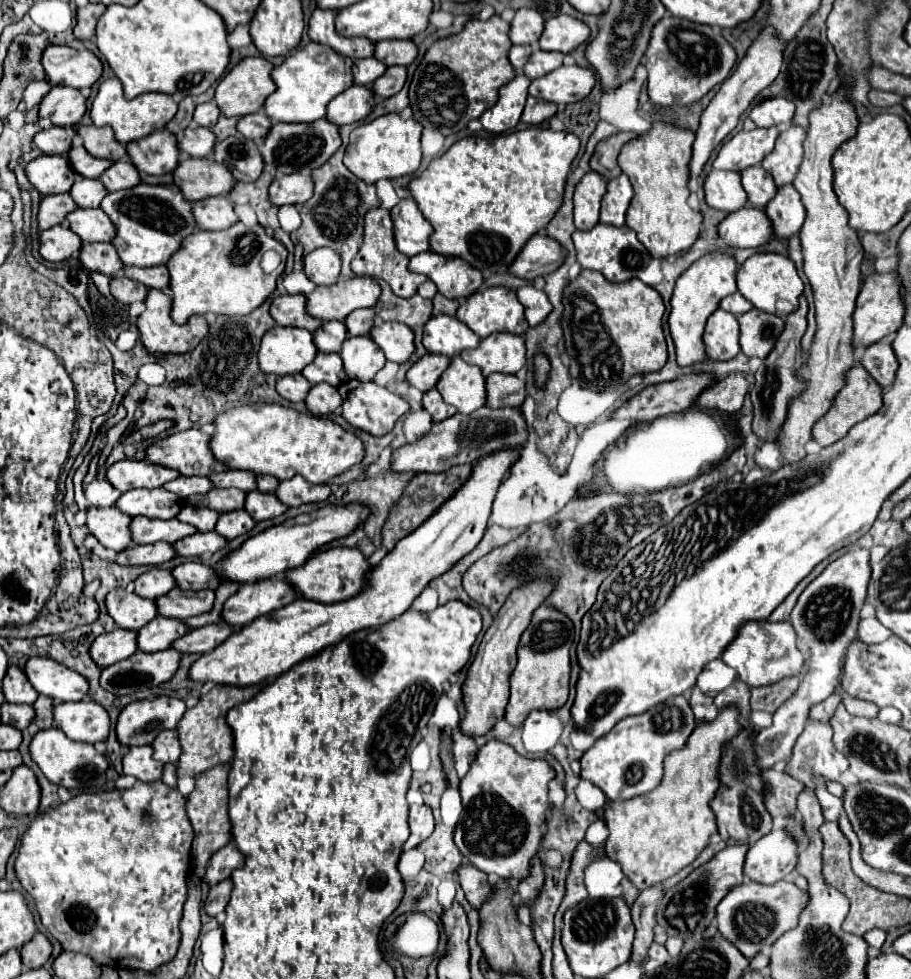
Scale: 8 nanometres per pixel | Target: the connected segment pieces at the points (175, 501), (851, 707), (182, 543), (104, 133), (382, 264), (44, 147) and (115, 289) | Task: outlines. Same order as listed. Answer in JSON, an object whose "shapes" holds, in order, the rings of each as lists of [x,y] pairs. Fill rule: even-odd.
{"shapes":[[[[128,490],[116,502],[116,506],[128,516],[148,516],[148,518],[174,518],[182,510],[184,502],[180,496],[164,490]]],[[[842,692],[842,704],[846,706],[846,710],[850,714],[856,714],[856,716],[874,718],[878,714],[878,706],[876,704],[860,700],[860,698],[850,698],[850,694],[846,694],[846,692]]],[[[196,532],[188,538],[178,540],[174,544],[174,548],[180,556],[202,556],[202,554],[216,554],[226,544],[228,544],[228,540],[216,532]]],[[[82,124],[78,134],[84,140],[84,148],[96,158],[108,158],[112,162],[118,162],[126,156],[126,148],[114,138],[110,126],[98,128],[94,124],[90,124],[90,126]]],[[[374,208],[364,216],[364,244],[358,250],[356,258],[352,260],[352,272],[358,274],[358,276],[382,278],[392,286],[394,294],[398,294],[402,298],[410,298],[410,296],[416,294],[418,286],[422,282],[426,282],[426,276],[408,272],[408,256],[398,252],[398,248],[394,244],[393,230],[394,224],[392,224],[390,212],[384,210],[384,208]]],[[[52,126],[48,130],[42,130],[34,136],[34,144],[44,152],[44,154],[66,154],[72,146],[74,138],[74,128],[60,128]]],[[[112,278],[110,282],[110,292],[116,300],[124,302],[124,304],[132,304],[132,302],[144,302],[146,294],[148,294],[148,286],[138,284],[134,280],[128,278]]]]}

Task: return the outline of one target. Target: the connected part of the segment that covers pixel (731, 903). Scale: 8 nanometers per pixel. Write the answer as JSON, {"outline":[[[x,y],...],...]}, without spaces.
{"outline":[[[782,880],[772,886],[762,886],[758,882],[744,882],[730,890],[726,898],[718,904],[716,922],[724,938],[734,942],[734,946],[746,956],[752,958],[764,946],[770,946],[786,930],[794,928],[800,912],[808,906],[808,892],[800,890],[794,882]]]}

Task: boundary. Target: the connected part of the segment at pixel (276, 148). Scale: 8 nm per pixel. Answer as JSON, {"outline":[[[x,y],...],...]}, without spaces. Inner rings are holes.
{"outline":[[[318,120],[314,124],[274,124],[270,134],[258,144],[258,150],[264,158],[266,166],[274,166],[278,174],[312,174],[314,168],[328,162],[328,158],[340,148],[340,132],[338,126],[328,120]]]}

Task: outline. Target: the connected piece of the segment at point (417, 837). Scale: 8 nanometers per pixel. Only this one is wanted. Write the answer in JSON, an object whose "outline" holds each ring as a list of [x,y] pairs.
{"outline":[[[410,806],[410,838],[404,844],[404,850],[416,848],[434,832],[434,816],[428,806]]]}

